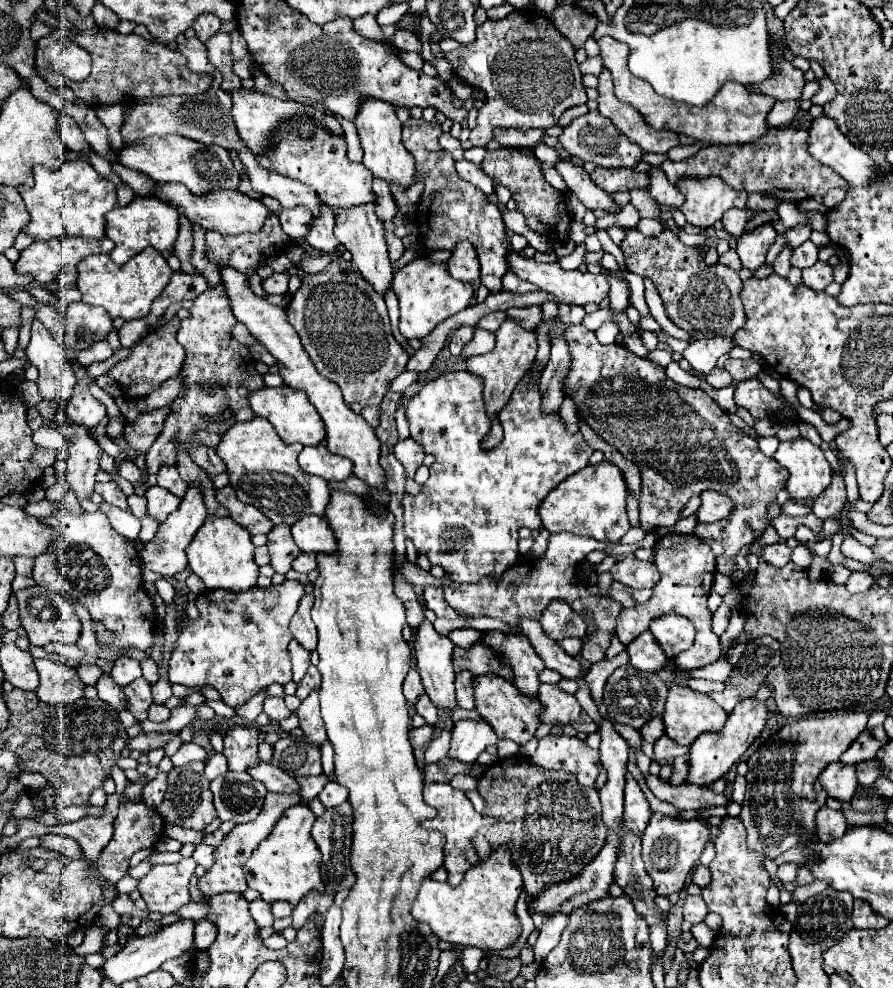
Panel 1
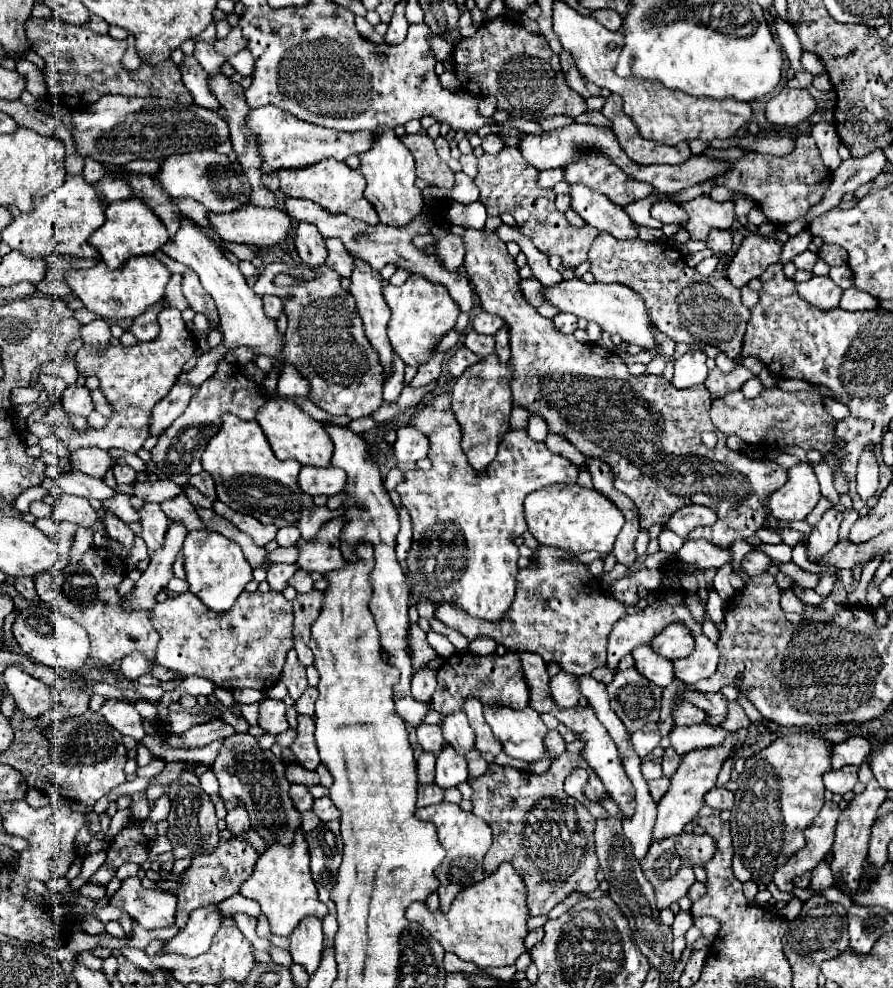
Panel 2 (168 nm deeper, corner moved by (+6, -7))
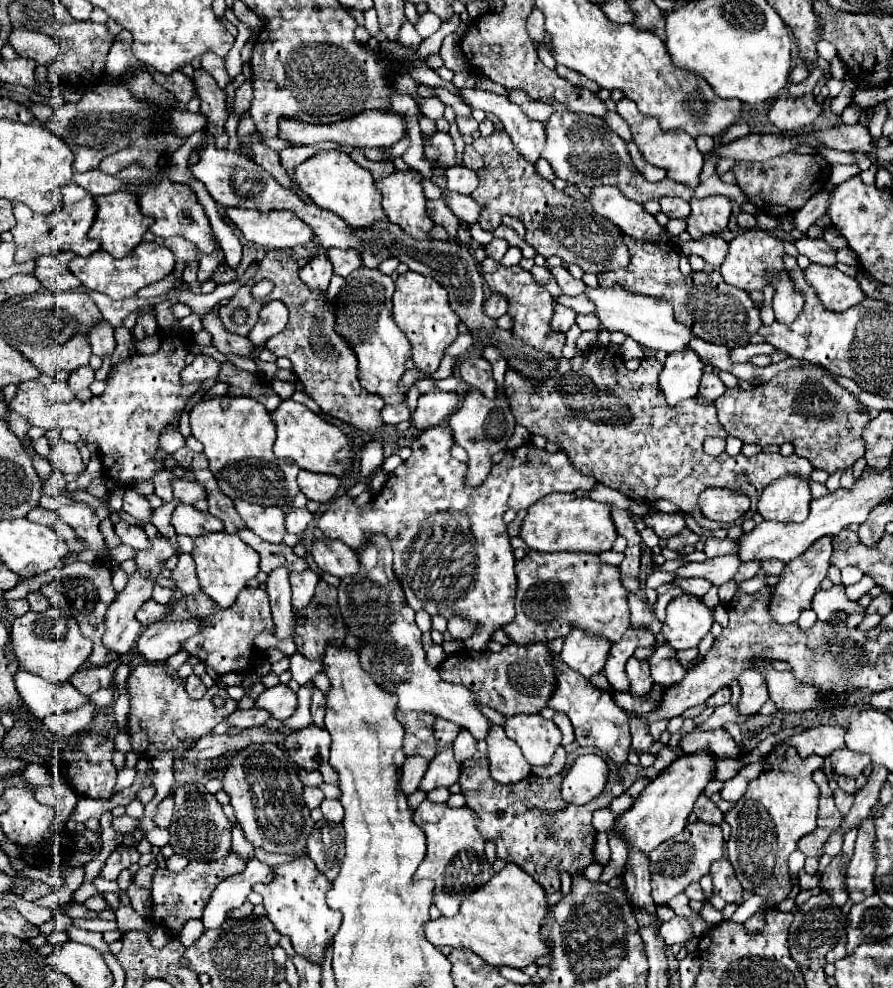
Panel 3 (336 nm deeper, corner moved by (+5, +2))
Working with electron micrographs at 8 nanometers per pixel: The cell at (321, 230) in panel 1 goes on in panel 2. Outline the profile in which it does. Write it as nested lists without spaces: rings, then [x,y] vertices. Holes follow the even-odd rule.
[[[327,239],[327,259],[325,265],[333,267],[341,277],[349,277],[353,269],[353,259],[345,251],[345,245],[341,239]]]

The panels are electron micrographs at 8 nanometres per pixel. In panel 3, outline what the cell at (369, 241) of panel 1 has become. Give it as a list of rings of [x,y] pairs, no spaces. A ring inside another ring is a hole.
[[[376,272],[368,282],[376,284],[378,288],[372,288],[372,284],[346,284],[346,288],[340,290],[334,302],[334,330],[338,336],[350,342],[358,358],[358,380],[362,390],[378,394],[386,404],[402,404],[406,402],[408,390],[400,388],[400,380],[406,372],[404,364],[410,358],[412,348],[404,332],[392,320],[394,282],[388,276],[382,278],[380,272]]]

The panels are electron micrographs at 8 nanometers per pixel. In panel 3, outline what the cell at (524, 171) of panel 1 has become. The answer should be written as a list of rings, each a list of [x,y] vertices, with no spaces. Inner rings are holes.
[[[494,130],[494,134],[490,134],[490,136],[480,136],[480,138],[476,138],[472,142],[472,146],[484,158],[484,166],[482,166],[482,170],[478,170],[480,184],[472,192],[472,198],[480,206],[480,218],[478,218],[478,222],[480,222],[480,226],[484,230],[494,230],[496,226],[500,226],[502,216],[516,216],[526,226],[524,240],[538,254],[542,254],[544,258],[558,256],[564,262],[576,264],[584,272],[592,272],[592,274],[602,274],[602,270],[620,270],[620,268],[628,266],[630,252],[626,250],[624,234],[618,230],[618,226],[614,226],[606,218],[598,218],[598,214],[594,214],[594,210],[590,210],[590,202],[588,200],[578,202],[578,200],[570,198],[568,194],[556,190],[552,186],[552,182],[544,180],[536,172],[536,166],[530,164],[530,162],[526,162],[526,158],[522,158],[522,154],[518,154],[518,150],[514,150],[514,144],[510,142],[510,138],[508,138],[508,134],[504,130]]]

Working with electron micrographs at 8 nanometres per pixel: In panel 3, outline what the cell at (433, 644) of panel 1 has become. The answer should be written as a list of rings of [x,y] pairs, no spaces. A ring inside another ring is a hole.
[[[462,730],[458,734],[458,738],[454,740],[454,744],[452,744],[452,750],[454,750],[454,758],[458,762],[470,760],[474,756],[474,752],[476,752],[476,740],[474,740],[474,736],[468,730]]]

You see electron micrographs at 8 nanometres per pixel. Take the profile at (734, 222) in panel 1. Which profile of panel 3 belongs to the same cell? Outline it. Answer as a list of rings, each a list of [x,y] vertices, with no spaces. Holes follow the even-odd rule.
[[[706,236],[702,240],[680,242],[678,246],[680,246],[682,254],[698,254],[710,266],[720,266],[724,262],[726,252],[728,252],[728,242],[720,236]]]

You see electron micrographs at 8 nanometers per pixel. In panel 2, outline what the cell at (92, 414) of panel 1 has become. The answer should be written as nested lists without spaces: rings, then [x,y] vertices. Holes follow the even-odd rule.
[[[69,385],[63,391],[63,407],[67,413],[81,415],[81,417],[89,417],[95,411],[91,393],[83,385]]]

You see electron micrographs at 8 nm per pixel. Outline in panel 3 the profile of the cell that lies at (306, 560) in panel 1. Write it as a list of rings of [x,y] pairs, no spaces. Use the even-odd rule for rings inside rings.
[[[312,570],[292,572],[290,574],[290,584],[292,584],[292,606],[296,610],[302,610],[304,606],[310,604],[312,596],[314,596],[314,588],[318,584],[318,576]]]

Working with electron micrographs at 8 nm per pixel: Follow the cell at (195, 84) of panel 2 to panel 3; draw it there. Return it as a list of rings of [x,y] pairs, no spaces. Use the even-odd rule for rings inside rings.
[[[196,70],[194,74],[194,84],[198,90],[198,96],[202,100],[200,112],[206,114],[208,118],[208,134],[214,138],[214,146],[218,148],[226,148],[228,146],[228,134],[224,130],[228,112],[226,112],[226,92],[220,90],[214,82],[214,78],[210,78],[210,74],[206,74],[204,70]]]

